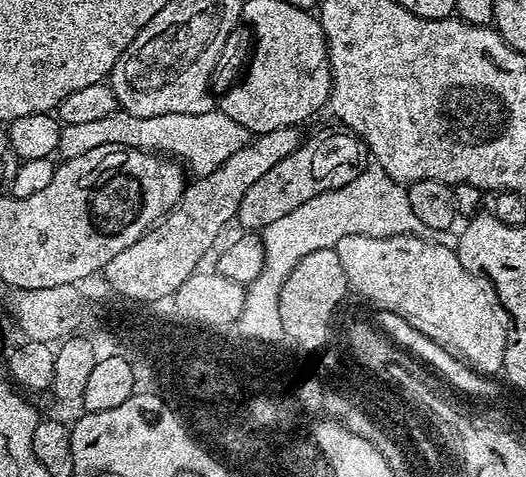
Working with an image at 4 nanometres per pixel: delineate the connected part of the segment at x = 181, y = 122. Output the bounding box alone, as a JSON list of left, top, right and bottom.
[57,109,249,177]

